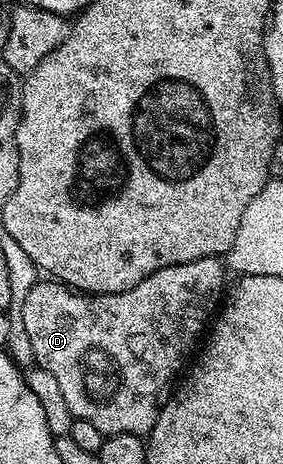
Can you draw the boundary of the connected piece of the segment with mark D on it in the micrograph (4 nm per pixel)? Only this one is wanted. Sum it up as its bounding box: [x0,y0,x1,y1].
[22,257,226,436]

